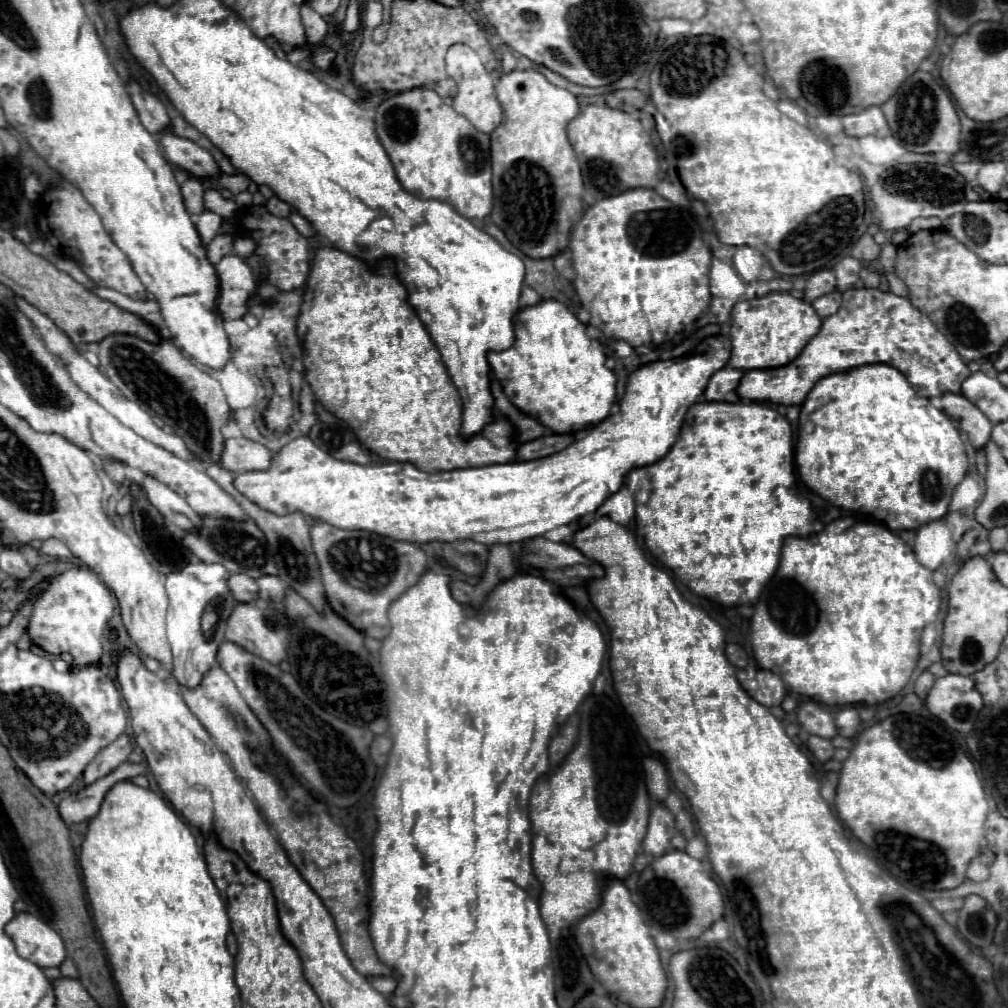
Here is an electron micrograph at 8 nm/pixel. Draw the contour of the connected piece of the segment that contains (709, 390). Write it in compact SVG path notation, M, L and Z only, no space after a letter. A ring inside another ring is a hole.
M720 369L716 371L704 391L706 401L740 401L736 395L736 387L740 383L740 369Z

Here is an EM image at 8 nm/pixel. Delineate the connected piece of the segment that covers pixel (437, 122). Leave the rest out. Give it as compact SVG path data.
M416 87L398 95L390 95L376 107L376 133L392 155L392 165L402 187L420 199L438 199L452 205L460 215L482 221L492 211L492 169L490 169L490 137L480 133L466 117L456 113L436 91Z

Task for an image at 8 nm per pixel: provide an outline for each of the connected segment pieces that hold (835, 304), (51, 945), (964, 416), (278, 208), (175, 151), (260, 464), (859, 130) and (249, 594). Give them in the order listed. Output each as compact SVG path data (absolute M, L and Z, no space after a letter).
M832 291L832 293L824 295L824 297L818 297L818 299L812 303L812 307L814 307L814 309L816 309L816 313L824 319L824 317L834 315L834 313L838 311L840 301L842 301L842 295L840 295L838 291Z
M22 911L4 927L14 941L20 957L36 963L38 967L60 967L66 957L60 935L42 919Z
M944 393L942 403L944 403L944 413L950 419L958 421L960 429L964 429L974 449L982 449L992 433L990 419L976 405L972 405L964 395Z
M272 197L272 199L266 203L266 209L268 209L272 215L276 215L276 217L288 217L288 215L290 215L290 205L284 203L284 201L280 201L278 197Z
M164 131L160 135L160 143L164 149L164 157L178 169L186 171L188 175L198 179L204 175L218 179L222 175L212 153L198 147L194 141L178 137L172 131Z
M226 439L224 441L224 453L220 457L220 465L224 469L234 473L246 473L246 471L262 471L270 467L272 453L250 439Z
M868 107L860 113L842 117L844 131L850 137L864 137L864 135L878 135L886 137L890 135L890 127L886 123L886 117L880 107Z
M232 575L228 579L228 587L238 603L254 603L258 597L258 583L248 575Z

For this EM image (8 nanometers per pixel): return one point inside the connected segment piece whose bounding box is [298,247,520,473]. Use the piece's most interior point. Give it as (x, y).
(369, 360)

